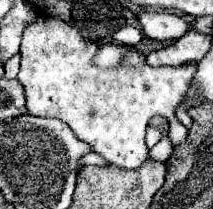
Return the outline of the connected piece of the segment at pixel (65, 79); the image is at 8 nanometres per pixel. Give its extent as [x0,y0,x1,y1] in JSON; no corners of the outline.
[19,17,195,169]

